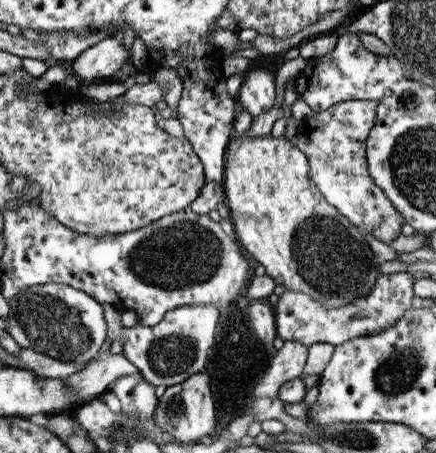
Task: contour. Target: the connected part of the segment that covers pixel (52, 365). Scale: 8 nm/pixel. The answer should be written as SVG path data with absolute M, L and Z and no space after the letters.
M20 347L18 356L26 364L26 368L30 368L41 377L65 379L66 376L70 376L80 370L80 368L83 368L76 362L62 362L24 347Z

